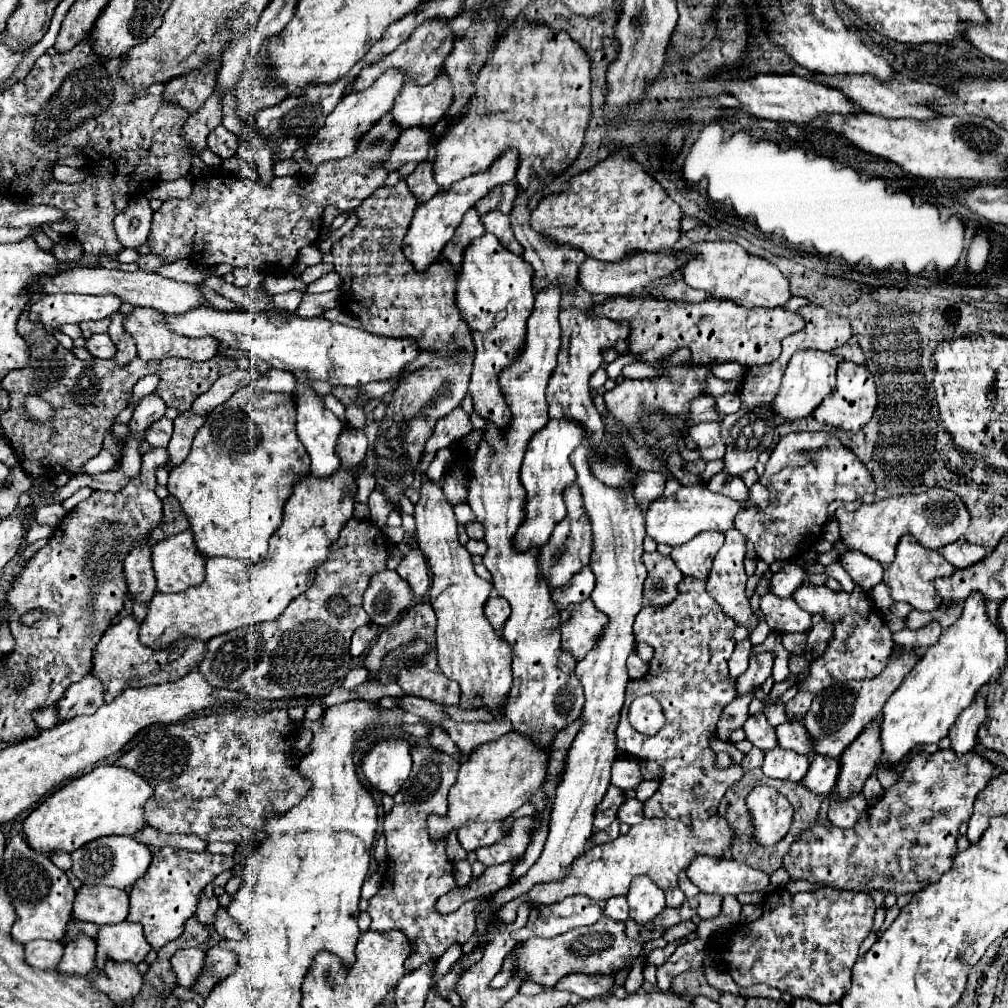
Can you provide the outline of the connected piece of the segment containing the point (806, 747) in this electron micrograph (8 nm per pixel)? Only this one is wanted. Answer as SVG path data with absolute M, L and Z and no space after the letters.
M782 723L776 727L776 739L778 739L778 747L782 749L790 749L796 753L804 753L810 755L812 753L812 743L808 737L808 731L804 729L802 723Z

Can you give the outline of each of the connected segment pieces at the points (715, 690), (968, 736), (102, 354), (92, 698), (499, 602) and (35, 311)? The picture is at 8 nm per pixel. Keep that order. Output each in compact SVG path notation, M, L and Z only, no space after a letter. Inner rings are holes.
M684 577L684 581L678 585L678 597L662 607L654 609L650 605L642 607L642 611L636 617L634 623L634 635L636 641L644 641L654 647L654 659L650 661L650 669L642 679L630 679L628 689L626 689L626 703L622 707L620 715L620 725L616 731L618 739L618 749L636 755L640 759L652 759L664 767L664 777L660 779L660 789L644 803L644 815L646 817L658 817L658 819L680 819L684 825L690 825L692 819L708 819L718 813L718 803L724 797L726 789L742 779L742 767L732 765L730 769L718 769L714 765L716 755L708 747L708 735L716 731L716 723L720 719L722 709L734 701L736 697L736 679L730 677L728 673L728 659L734 651L734 619L730 615L724 615L722 607L708 595L706 591L706 581L704 579L692 579ZM638 695L652 695L658 699L658 703L664 709L666 715L666 725L658 731L658 735L648 737L638 733L630 723L628 723L628 707Z
M976 695L976 699L972 701L972 707L966 707L962 711L960 719L956 719L948 735L952 741L950 747L956 751L956 755L964 755L974 749L976 731L984 719L986 719L986 699L982 695Z
M106 333L92 335L90 339L86 339L86 349L98 359L110 359L116 353L116 347L114 347L110 335L106 335Z
M88 675L82 681L74 683L58 703L58 721L70 721L78 715L92 715L104 703L102 683Z
M490 597L484 605L484 615L496 631L502 631L504 621L510 617L510 605L504 597Z
M44 295L38 303L30 305L28 319L58 329L66 323L78 325L82 321L106 319L116 313L120 305L122 301L116 295Z

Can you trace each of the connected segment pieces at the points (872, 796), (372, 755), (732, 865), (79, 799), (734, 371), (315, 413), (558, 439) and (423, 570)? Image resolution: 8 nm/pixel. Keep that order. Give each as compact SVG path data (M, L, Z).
M870 775L868 781L866 781L866 785L864 785L864 789L862 789L862 795L864 795L864 799L868 801L868 805L876 803L876 801L882 797L882 793L884 793L884 789L882 789L878 777L876 777L876 775Z
M396 737L374 743L364 753L364 757L360 759L360 767L374 789L390 797L398 793L412 769L410 747L412 743L408 739Z
M696 857L686 875L702 893L714 895L738 895L738 893L754 893L766 891L770 885L770 875L756 871L744 863L736 863L734 859L714 859L714 857Z
M100 765L90 773L76 777L40 803L24 821L22 833L28 845L40 853L72 853L82 845L106 835L134 835L146 825L144 803L152 797L148 783L130 769L118 765Z
M730 363L730 365L716 365L716 367L712 369L712 375L718 377L718 379L724 379L724 381L738 381L738 379L742 379L744 369L738 367L736 363Z
M298 383L296 387L296 411L298 411L298 421L296 421L296 429L298 429L298 437L304 443L312 465L310 465L310 475L318 477L318 479L328 479L330 475L334 475L340 469L340 457L336 455L336 441L344 429L342 421L328 411L322 405L322 397L316 395L306 383Z
M552 419L528 443L528 451L524 455L522 475L520 475L522 485L526 489L526 501L524 503L526 503L528 515L524 517L524 527L520 527L520 531L512 539L516 549L524 551L524 549L542 547L550 539L554 525L560 519L564 519L566 507L562 501L562 491L576 481L576 471L570 463L570 453L576 449L576 445L582 439L584 439L584 431L582 431L582 427L578 427L578 423Z
M412 549L398 565L396 573L400 573L400 577L408 583L414 597L422 597L430 589L430 571L420 549Z

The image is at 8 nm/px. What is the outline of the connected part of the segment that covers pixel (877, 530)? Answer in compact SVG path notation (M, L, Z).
M926 493L920 495L900 495L890 497L872 505L860 505L858 511L850 513L844 507L836 511L836 519L840 525L840 541L848 547L848 551L860 551L870 559L890 565L894 559L896 545L902 535L914 535L920 545L926 549L940 549L956 539L960 539L970 525L970 515L964 503L954 495L952 501L926 505Z

